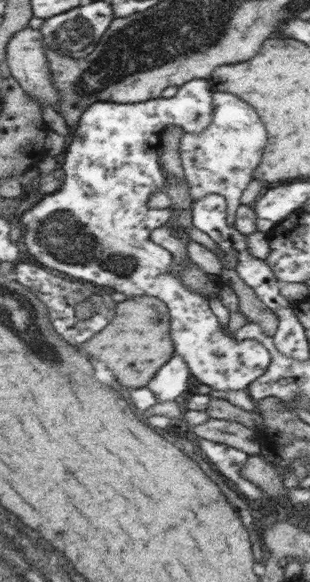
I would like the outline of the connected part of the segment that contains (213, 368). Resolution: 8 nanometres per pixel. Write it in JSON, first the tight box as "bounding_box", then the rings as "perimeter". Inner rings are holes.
{"bounding_box":[17,79,271,392],"perimeter":[[[194,79],[190,82],[185,82],[181,87],[178,87],[178,91],[175,96],[171,98],[153,98],[144,102],[137,103],[115,103],[114,101],[96,101],[86,108],[82,117],[79,120],[78,126],[72,130],[70,138],[67,140],[66,149],[60,157],[60,171],[62,173],[62,187],[56,190],[55,193],[45,195],[40,202],[33,206],[30,210],[24,212],[17,218],[17,223],[20,227],[26,228],[26,234],[24,234],[24,242],[27,251],[30,256],[34,257],[34,261],[40,262],[40,264],[46,264],[48,268],[52,268],[52,271],[64,270],[64,275],[74,276],[74,278],[80,278],[80,280],[88,280],[88,282],[96,282],[97,286],[114,289],[118,292],[123,292],[124,295],[128,295],[128,298],[134,296],[146,295],[162,300],[166,303],[168,311],[170,311],[170,338],[174,343],[175,354],[182,355],[184,361],[188,363],[190,373],[192,373],[201,383],[211,386],[214,390],[219,392],[228,392],[229,390],[247,390],[248,385],[253,380],[256,380],[259,376],[264,374],[267,366],[270,364],[271,356],[268,349],[264,348],[264,345],[260,342],[248,339],[244,341],[236,341],[234,336],[227,331],[220,328],[218,318],[210,309],[210,301],[208,298],[202,296],[198,291],[186,289],[186,283],[182,281],[182,277],[178,276],[178,273],[174,273],[174,256],[163,246],[152,241],[152,230],[156,230],[160,226],[166,224],[169,218],[173,214],[172,208],[157,209],[150,208],[148,206],[148,200],[154,192],[158,190],[164,190],[167,186],[166,176],[163,168],[158,165],[158,149],[160,149],[161,135],[163,131],[172,124],[180,126],[184,133],[200,134],[210,122],[212,122],[214,103],[212,103],[212,88],[208,79]]]}

